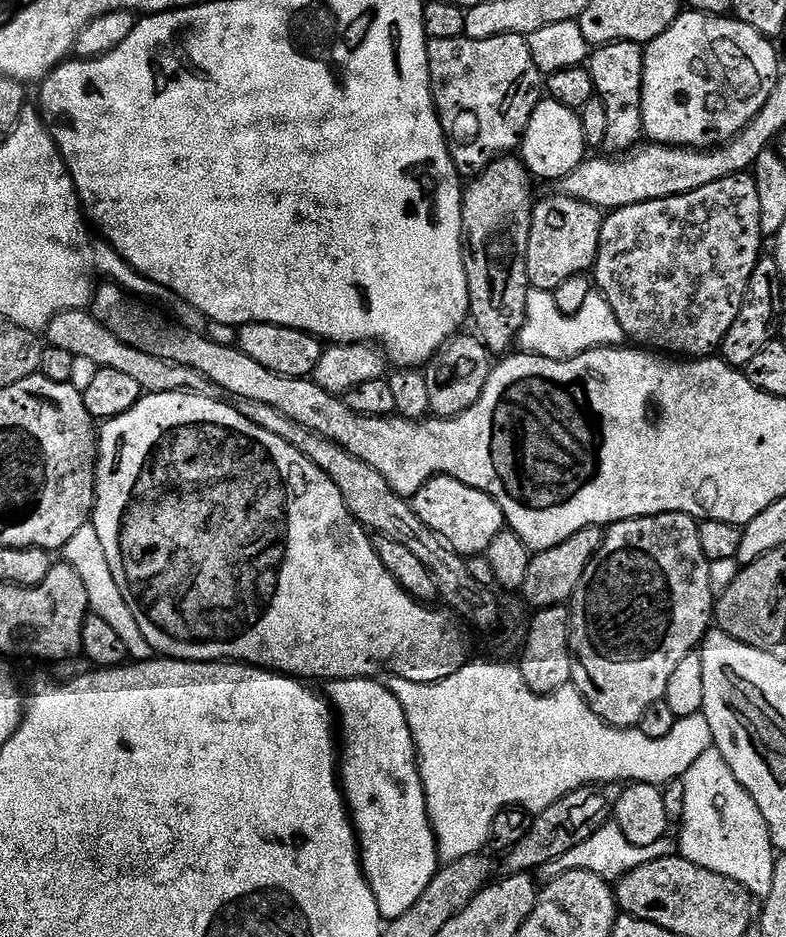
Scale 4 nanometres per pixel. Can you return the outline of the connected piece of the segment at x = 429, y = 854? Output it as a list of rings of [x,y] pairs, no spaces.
[[[376,678],[362,680],[327,681],[326,699],[338,717],[338,740],[342,745],[342,759],[338,764],[338,779],[360,845],[360,867],[368,885],[372,887],[378,910],[385,921],[397,920],[430,886],[441,867],[436,849],[436,835],[428,817],[428,803],[424,783],[420,777],[420,762],[416,758],[416,743],[402,710],[402,702],[394,698],[387,683]]]

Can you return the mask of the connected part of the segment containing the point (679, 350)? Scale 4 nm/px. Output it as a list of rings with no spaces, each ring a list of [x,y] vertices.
[[[741,174],[722,178],[718,182],[710,182],[710,186],[690,190],[690,194],[671,196],[665,200],[651,200],[609,211],[604,217],[604,225],[600,231],[600,245],[594,265],[594,284],[600,295],[606,298],[606,302],[610,302],[610,310],[614,310],[614,318],[618,318],[625,337],[633,345],[643,346],[648,350],[659,350],[664,354],[675,354],[680,358],[708,358],[719,349],[720,343],[726,338],[726,330],[734,326],[734,318],[738,318],[738,310],[742,310],[742,302],[748,292],[750,274],[754,274],[754,266],[762,255],[760,243],[765,243],[765,240],[762,214],[758,214],[758,186],[755,175]]]

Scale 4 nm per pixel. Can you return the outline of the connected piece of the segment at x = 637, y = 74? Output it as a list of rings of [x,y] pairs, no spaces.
[[[619,40],[613,44],[602,44],[591,49],[586,61],[588,73],[594,78],[596,95],[606,102],[606,142],[604,148],[612,154],[628,154],[641,143],[644,136],[642,118],[642,82],[644,81],[644,48],[629,40]]]

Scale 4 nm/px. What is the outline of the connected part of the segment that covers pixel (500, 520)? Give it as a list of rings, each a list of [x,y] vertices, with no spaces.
[[[436,476],[433,480],[427,480],[422,490],[411,497],[410,503],[418,518],[422,518],[430,530],[438,533],[450,548],[465,558],[487,553],[490,542],[494,542],[494,538],[498,538],[498,534],[506,528],[502,510],[494,498],[449,476]]]

